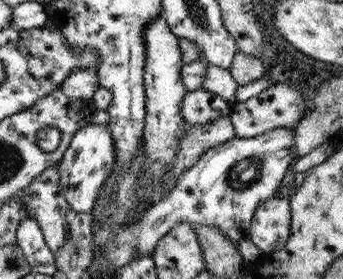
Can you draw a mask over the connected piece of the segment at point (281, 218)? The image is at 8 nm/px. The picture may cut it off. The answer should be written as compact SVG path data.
M273 196L252 215L249 239L265 254L282 248L292 232L290 199Z

